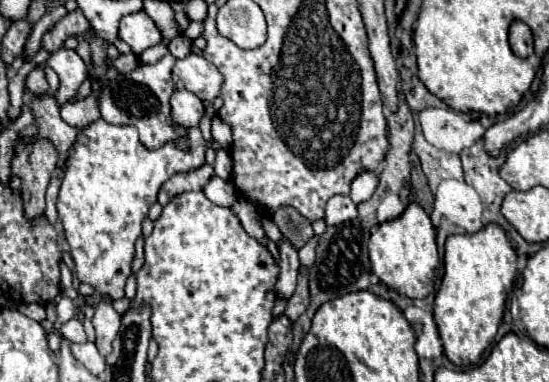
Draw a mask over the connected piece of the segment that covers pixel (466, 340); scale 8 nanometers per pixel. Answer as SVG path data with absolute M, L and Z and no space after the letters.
M488 223L472 235L450 235L444 245L444 277L434 301L434 319L442 335L444 353L454 365L474 365L496 337L506 297L516 277L516 249L506 231Z

